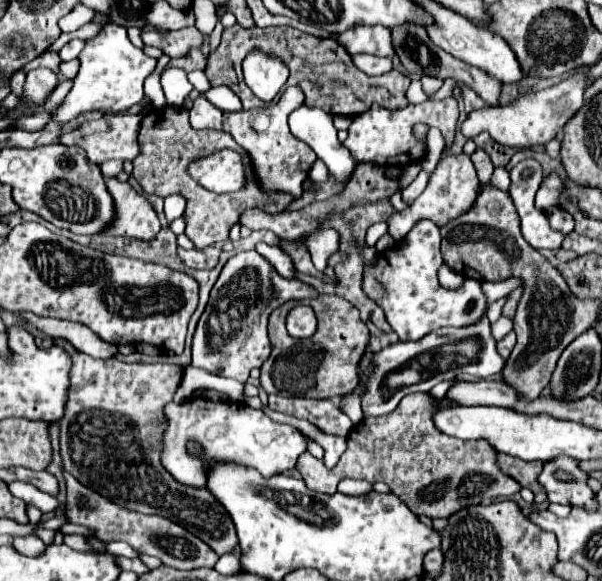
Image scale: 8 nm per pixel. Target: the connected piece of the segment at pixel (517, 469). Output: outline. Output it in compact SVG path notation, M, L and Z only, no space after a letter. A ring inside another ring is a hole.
M498 454L498 468L506 472L510 478L514 478L522 488L530 488L534 492L534 504L546 502L546 492L536 482L542 466L544 462L526 462L506 454Z

